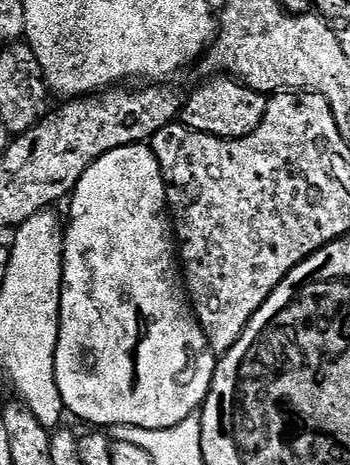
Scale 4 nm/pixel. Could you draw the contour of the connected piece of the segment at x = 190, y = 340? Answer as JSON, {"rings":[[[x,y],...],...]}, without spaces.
{"rings":[[[146,143],[121,146],[117,150],[109,150],[101,158],[97,158],[81,174],[75,191],[70,197],[71,221],[65,224],[63,238],[63,289],[61,290],[61,306],[59,307],[59,337],[57,338],[57,354],[55,355],[55,377],[61,390],[63,407],[87,426],[126,426],[129,428],[148,428],[161,430],[169,426],[177,426],[185,418],[196,415],[202,409],[211,389],[211,380],[215,377],[216,353],[211,351],[207,336],[203,332],[190,299],[187,295],[185,281],[181,275],[181,264],[177,259],[177,241],[169,219],[167,207],[167,187],[163,181],[163,171],[157,162],[154,152]]]}

